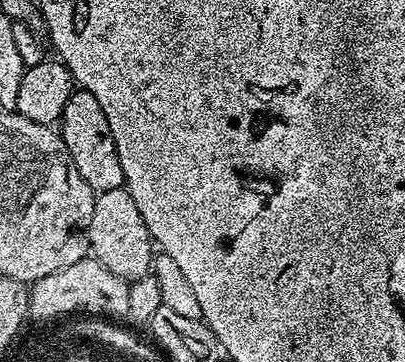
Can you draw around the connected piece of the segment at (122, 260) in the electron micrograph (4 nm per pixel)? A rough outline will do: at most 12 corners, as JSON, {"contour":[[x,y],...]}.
{"contour":[[127,188],[96,195],[88,249],[129,284],[154,243]]}

